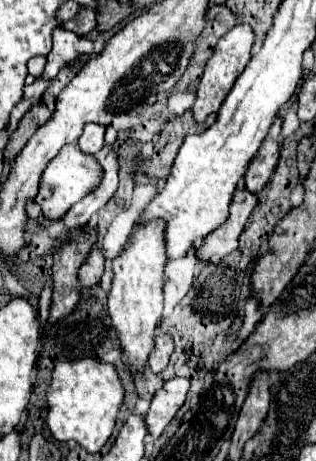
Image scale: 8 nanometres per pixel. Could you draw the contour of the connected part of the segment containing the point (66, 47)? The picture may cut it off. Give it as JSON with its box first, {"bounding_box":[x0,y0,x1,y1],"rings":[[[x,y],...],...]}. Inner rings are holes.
{"bounding_box":[42,28,93,78],"rings":[[[56,28],[52,38],[54,38],[54,48],[48,54],[48,64],[44,68],[42,78],[54,78],[60,72],[60,68],[78,60],[82,54],[93,52],[92,41],[74,32],[68,32],[64,28]]]}

